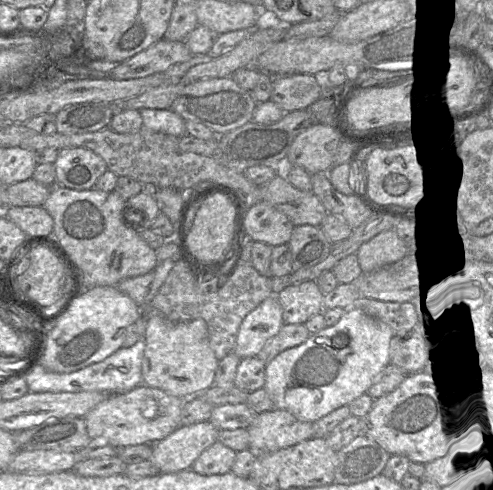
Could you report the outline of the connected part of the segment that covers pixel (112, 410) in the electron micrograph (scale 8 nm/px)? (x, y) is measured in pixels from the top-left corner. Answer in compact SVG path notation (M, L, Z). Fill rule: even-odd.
M141 384L128 392L108 394L84 416L86 429L91 439L103 437L117 447L153 444L180 426L183 403L184 399Z

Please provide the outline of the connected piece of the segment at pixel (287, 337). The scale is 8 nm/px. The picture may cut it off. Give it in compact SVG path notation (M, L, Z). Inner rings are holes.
M285 324L269 339L256 355L264 364L270 363L279 353L304 343L310 335L305 324Z

